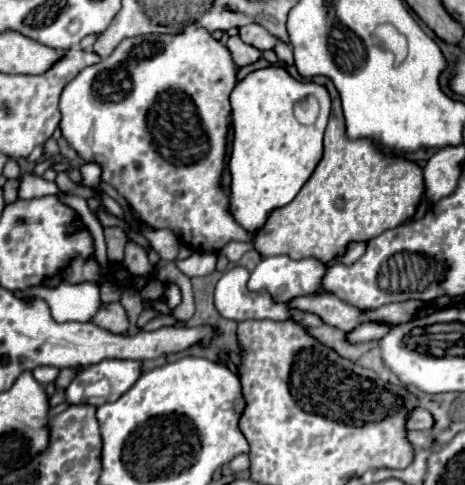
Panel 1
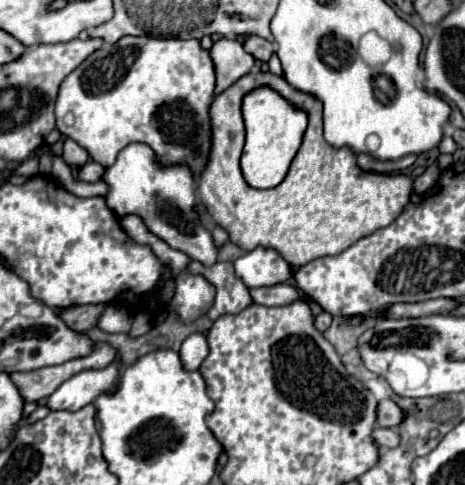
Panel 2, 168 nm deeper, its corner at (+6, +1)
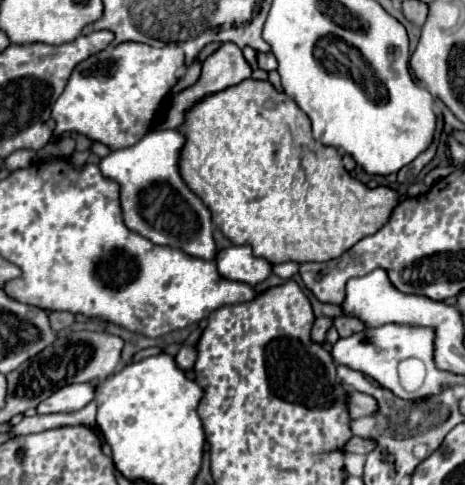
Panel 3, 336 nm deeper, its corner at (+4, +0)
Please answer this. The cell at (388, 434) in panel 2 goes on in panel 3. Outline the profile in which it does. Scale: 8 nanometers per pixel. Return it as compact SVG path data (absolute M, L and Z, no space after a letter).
M352 436L352 440L344 446L344 450L350 454L368 454L374 448L376 448L376 440L364 438L364 436Z

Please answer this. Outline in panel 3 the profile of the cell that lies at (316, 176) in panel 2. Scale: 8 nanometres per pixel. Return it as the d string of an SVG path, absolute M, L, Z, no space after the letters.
M246 78L236 86L230 86L230 88L222 90L214 96L204 98L200 104L196 104L196 108L192 108L188 112L186 124L184 124L184 134L186 134L186 144L184 144L182 154L180 154L180 174L182 174L184 182L210 208L212 222L222 230L222 234L232 244L248 244L248 246L252 246L256 256L266 258L272 264L282 264L282 262L290 262L290 260L298 262L298 264L304 264L304 262L326 262L326 260L338 258L342 252L352 248L364 236L370 236L370 234L378 232L390 220L392 210L398 204L398 192L396 190L392 190L388 186L368 188L360 180L352 178L348 174L348 170L344 168L344 162L342 162L342 156L338 154L338 150L316 142L312 138L312 122L308 122L308 116L300 110L300 106L296 106L294 100L290 100L284 92L278 92L268 80Z

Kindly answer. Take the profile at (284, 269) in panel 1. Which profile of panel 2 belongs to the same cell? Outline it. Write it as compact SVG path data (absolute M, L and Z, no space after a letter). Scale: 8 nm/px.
M256 247L246 255L234 261L236 275L244 281L246 287L270 287L276 283L284 283L290 273L290 265L282 261L282 257L274 249Z

